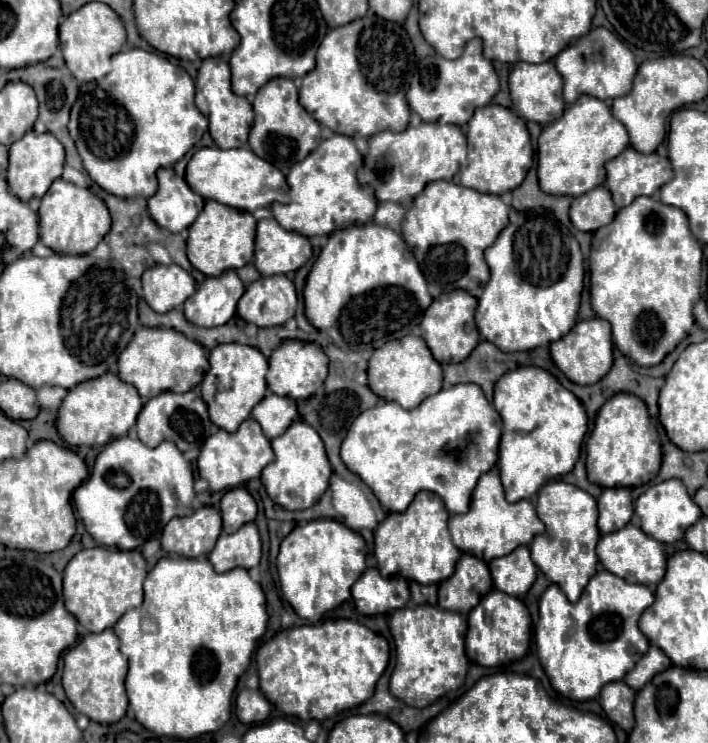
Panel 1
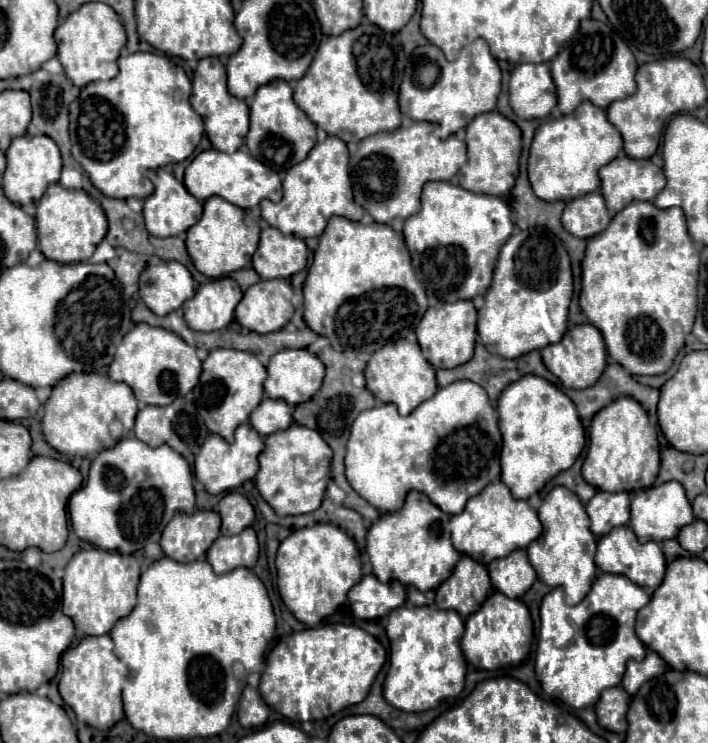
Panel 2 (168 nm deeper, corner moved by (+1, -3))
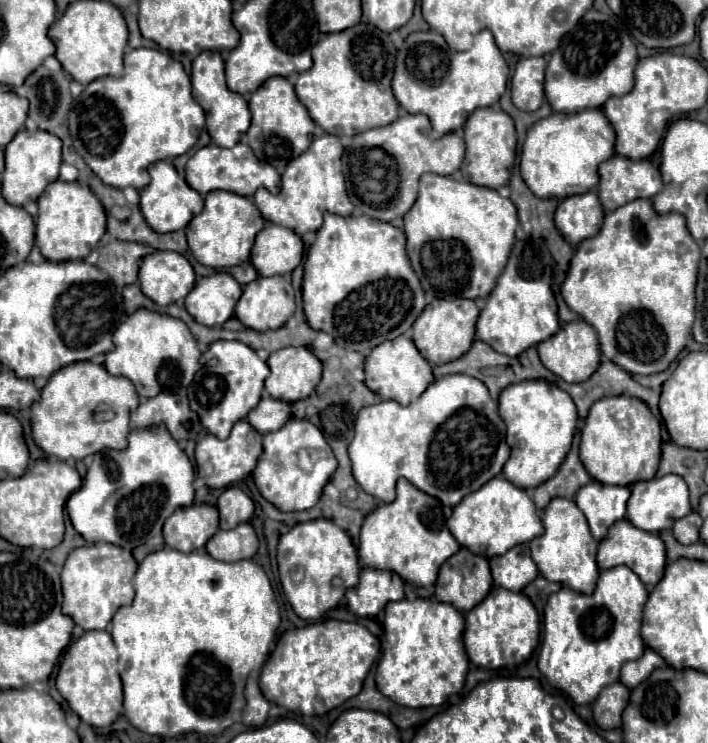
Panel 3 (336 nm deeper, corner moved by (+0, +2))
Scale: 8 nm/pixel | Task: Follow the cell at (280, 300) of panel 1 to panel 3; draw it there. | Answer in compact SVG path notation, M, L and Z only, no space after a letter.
M258 276L250 284L246 284L242 292L242 300L236 304L236 318L252 330L266 332L266 330L276 330L286 324L286 320L294 314L294 290L288 282L286 276Z

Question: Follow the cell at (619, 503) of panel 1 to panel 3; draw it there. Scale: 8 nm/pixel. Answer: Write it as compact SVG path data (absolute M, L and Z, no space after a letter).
M592 480L576 492L574 502L584 512L592 536L600 542L606 538L610 524L626 516L628 498L630 490L626 486L606 486Z

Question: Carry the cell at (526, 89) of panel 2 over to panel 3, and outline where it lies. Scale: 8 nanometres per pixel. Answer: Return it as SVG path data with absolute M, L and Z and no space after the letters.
M522 58L516 64L510 92L512 102L524 112L538 110L544 102L544 70L546 60L544 58Z

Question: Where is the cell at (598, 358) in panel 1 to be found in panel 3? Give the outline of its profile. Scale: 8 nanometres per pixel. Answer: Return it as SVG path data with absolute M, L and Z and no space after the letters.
M584 320L562 324L560 330L554 336L544 340L536 348L538 348L542 364L566 382L584 382L584 380L588 380L600 364L598 336L594 332L594 328L590 328L590 324L586 324Z

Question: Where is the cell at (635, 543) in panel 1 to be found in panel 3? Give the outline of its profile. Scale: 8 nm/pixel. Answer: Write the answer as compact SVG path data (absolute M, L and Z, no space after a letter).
M618 520L610 528L608 538L604 538L598 546L598 566L600 568L614 568L614 566L620 566L620 564L634 570L644 584L654 586L654 584L658 584L658 580L662 578L664 568L666 568L664 542L660 540L658 534L642 532L640 528L634 528L634 524L630 524L628 520Z

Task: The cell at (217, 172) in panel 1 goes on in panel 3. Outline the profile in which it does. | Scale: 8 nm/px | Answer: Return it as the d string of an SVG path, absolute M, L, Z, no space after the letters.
M242 142L232 148L220 148L216 144L200 148L186 162L186 182L202 196L212 190L226 190L240 196L252 196L258 188L266 188L272 194L280 192L280 174L270 164L258 160L254 152L250 152L250 146Z

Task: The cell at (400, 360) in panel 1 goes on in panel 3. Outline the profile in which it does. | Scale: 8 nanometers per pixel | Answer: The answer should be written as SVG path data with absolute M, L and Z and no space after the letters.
M404 334L394 340L386 340L378 344L378 348L374 348L370 356L366 358L366 382L364 384L382 400L396 400L398 404L406 406L414 402L432 382L434 382L434 374L432 374L430 364L420 356L412 338Z

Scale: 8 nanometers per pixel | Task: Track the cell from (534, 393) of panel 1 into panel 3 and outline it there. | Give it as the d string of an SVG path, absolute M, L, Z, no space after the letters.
M524 380L510 384L500 394L500 416L506 424L510 458L504 464L504 478L518 488L536 488L552 478L570 450L576 430L576 406L568 392L546 380Z

